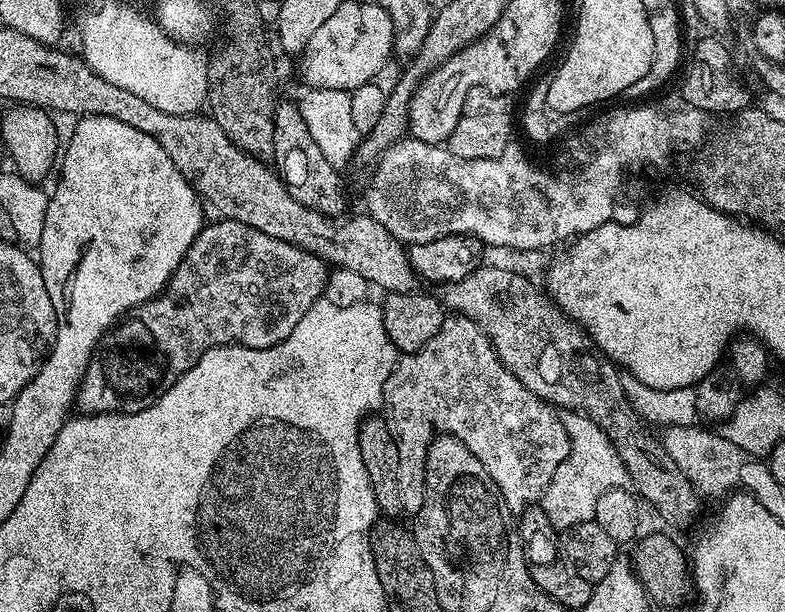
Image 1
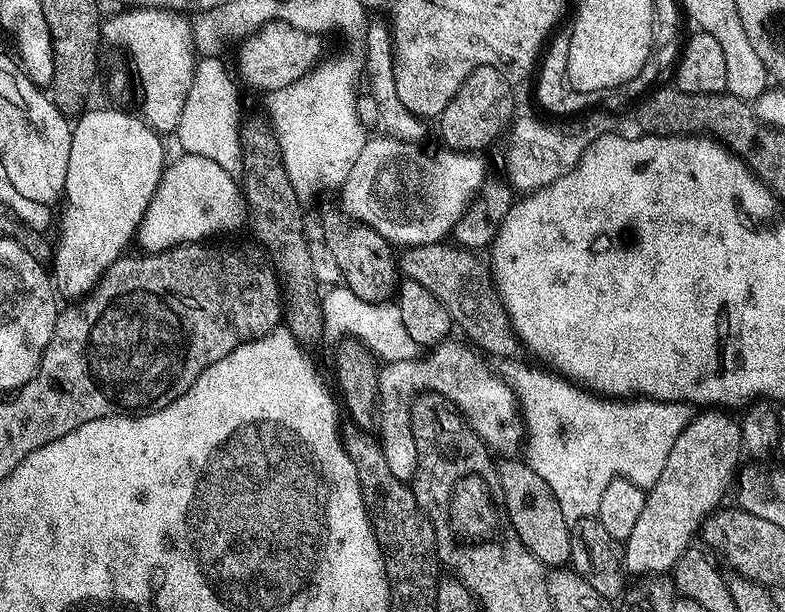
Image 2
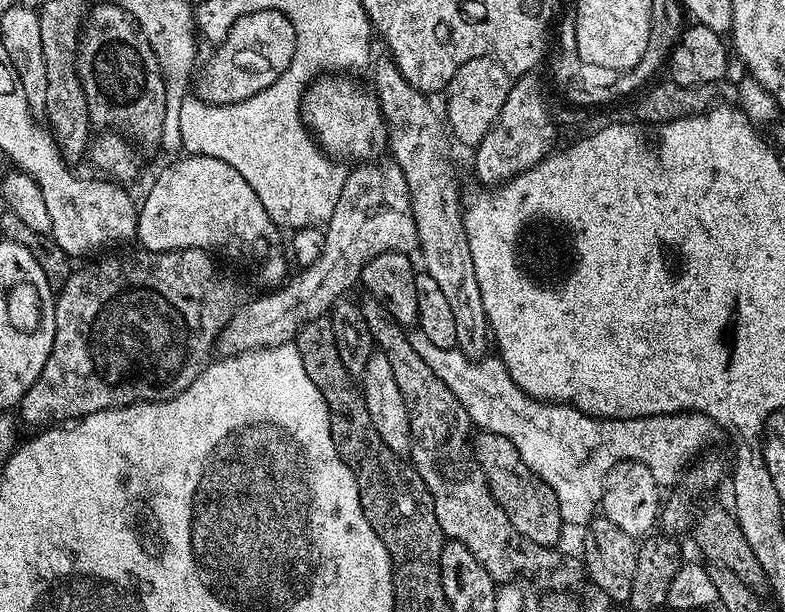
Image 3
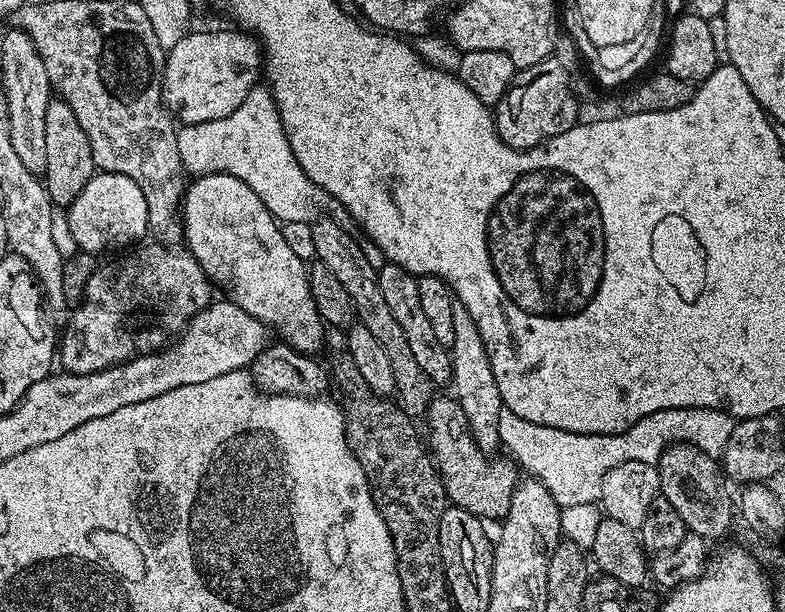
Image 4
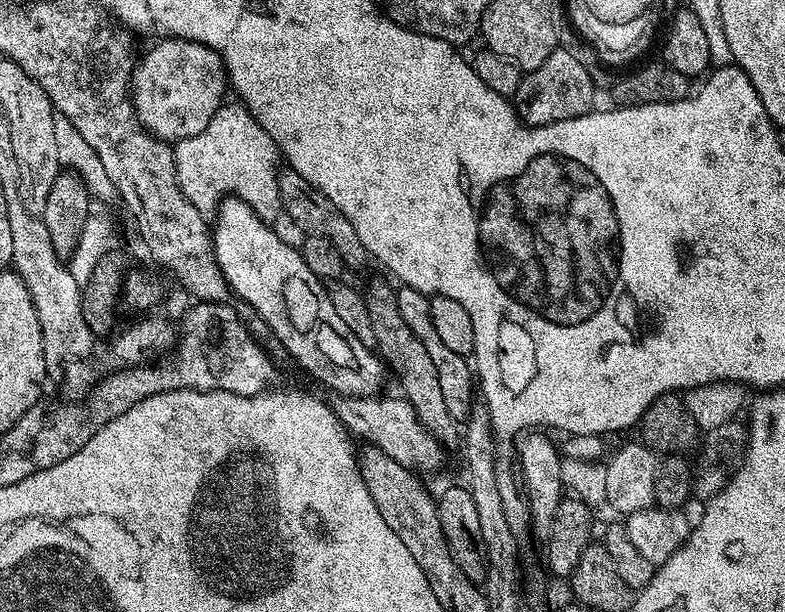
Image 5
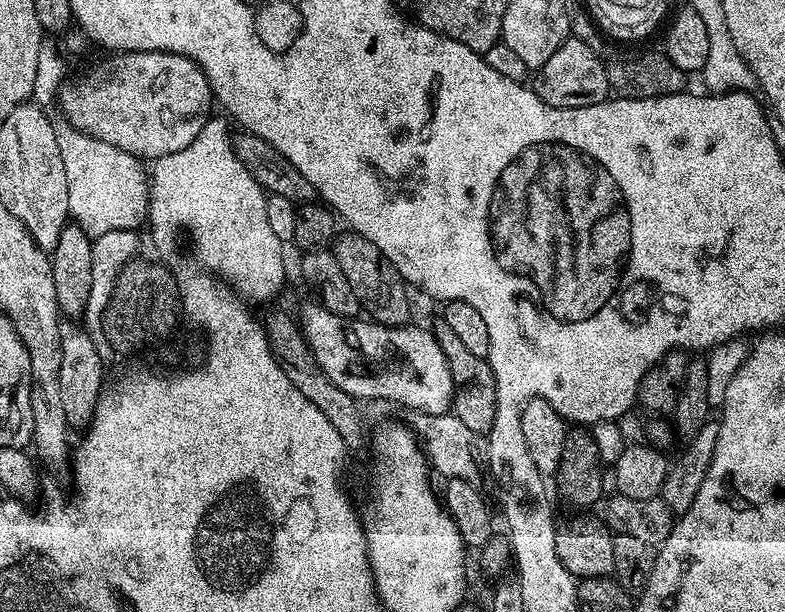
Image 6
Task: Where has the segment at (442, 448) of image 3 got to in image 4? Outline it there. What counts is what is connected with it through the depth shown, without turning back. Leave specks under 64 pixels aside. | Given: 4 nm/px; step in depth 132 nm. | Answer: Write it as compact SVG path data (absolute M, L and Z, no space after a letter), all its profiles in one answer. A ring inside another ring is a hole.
M315 221L312 224L312 230L316 260L324 264L326 270L330 270L334 278L338 278L338 282L342 282L346 294L350 294L352 305L356 307L356 320L364 324L366 330L370 330L370 334L374 334L374 339L382 346L382 350L386 350L386 358L390 358L390 366L394 370L396 383L395 395L398 397L400 407L410 417L423 417L427 413L428 404L434 398L434 385L419 368L410 345L406 343L406 333L402 330L402 326L398 326L390 305L386 303L386 298L382 295L382 286L378 286L380 273L377 265L372 265L372 260L364 253L363 246L356 244L355 238L338 221Z

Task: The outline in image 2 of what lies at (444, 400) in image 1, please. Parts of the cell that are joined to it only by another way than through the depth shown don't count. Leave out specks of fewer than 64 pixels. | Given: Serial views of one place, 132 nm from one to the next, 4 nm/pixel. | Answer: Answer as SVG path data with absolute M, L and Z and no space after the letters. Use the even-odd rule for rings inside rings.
M449 338L417 359L394 360L381 367L378 441L394 478L408 482L416 474L416 447L410 414L412 404L421 394L435 394L451 404L463 416L472 433L497 457L512 458L519 448L521 451L526 440L526 425L512 387L499 371L492 372L487 364L489 361L475 347L464 344Z

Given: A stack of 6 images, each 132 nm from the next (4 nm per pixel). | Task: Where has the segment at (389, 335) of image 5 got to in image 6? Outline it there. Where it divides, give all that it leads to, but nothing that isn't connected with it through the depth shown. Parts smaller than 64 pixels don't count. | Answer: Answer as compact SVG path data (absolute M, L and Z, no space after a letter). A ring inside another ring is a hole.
M344 230L333 239L330 251L334 254L338 266L342 266L342 274L346 274L346 282L350 282L354 298L358 298L361 309L375 323L389 326L404 326L409 323L409 289L398 274L398 270L384 257L382 250L374 246L374 242L362 238L357 232Z

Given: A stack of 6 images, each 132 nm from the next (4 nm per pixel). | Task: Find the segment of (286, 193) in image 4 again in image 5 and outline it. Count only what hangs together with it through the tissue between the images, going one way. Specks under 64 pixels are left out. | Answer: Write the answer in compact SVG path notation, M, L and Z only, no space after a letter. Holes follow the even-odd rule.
M225 102L210 118L210 126L194 138L175 141L176 177L182 194L197 210L205 214L215 213L221 200L231 194L246 201L269 222L282 215L278 194L278 153L276 143L258 126L250 110L239 102ZM277 160L277 164L276 164Z

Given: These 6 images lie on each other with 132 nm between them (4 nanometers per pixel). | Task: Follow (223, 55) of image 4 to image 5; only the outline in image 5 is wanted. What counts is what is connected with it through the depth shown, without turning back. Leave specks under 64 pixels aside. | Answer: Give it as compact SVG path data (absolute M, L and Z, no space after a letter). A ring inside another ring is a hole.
M164 38L153 44L132 71L130 95L136 117L151 136L160 140L194 138L210 126L210 118L225 103L224 88L226 92L229 82L222 58L210 46L193 40Z

